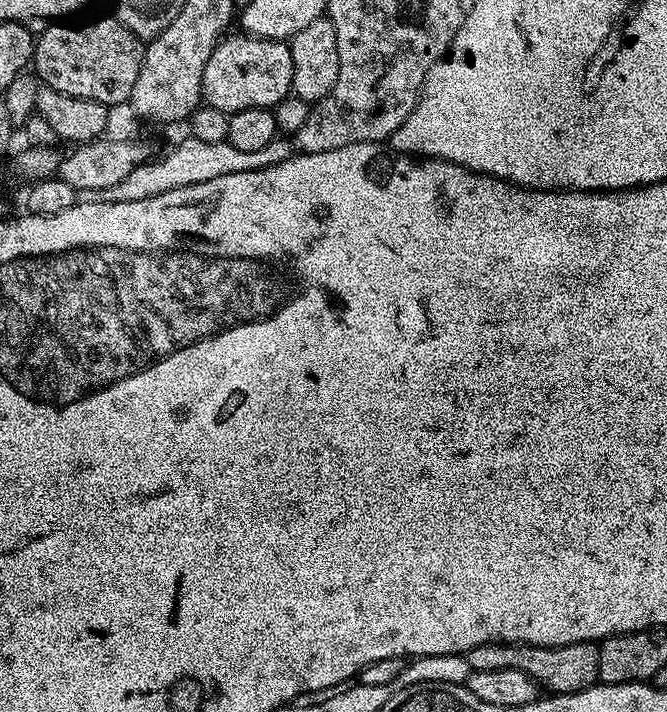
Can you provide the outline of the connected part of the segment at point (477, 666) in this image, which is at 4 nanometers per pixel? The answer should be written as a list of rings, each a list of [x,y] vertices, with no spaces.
[[[578,642],[570,646],[534,646],[533,644],[483,644],[468,651],[468,664],[473,672],[478,670],[520,670],[541,689],[557,696],[574,694],[592,687],[599,681],[598,654],[595,643]]]

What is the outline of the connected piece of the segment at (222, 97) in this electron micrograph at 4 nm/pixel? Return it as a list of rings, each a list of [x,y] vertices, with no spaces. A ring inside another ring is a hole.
[[[228,34],[216,45],[210,54],[210,62],[206,62],[206,70],[202,70],[200,90],[202,100],[207,107],[217,108],[226,113],[241,112],[251,108],[275,109],[292,92],[292,75],[294,62],[291,47],[283,40],[263,40],[257,36]]]

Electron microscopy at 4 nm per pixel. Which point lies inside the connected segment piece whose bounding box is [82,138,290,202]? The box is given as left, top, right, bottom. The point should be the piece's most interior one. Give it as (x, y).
(193, 161)

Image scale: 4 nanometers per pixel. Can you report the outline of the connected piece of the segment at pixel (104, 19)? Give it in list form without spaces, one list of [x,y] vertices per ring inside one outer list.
[[[107,15],[96,16],[93,20],[80,20],[77,24],[68,24],[72,22],[49,23],[41,31],[45,32],[39,33],[38,39],[35,41],[35,75],[47,87],[58,90],[62,94],[86,98],[109,106],[115,106],[115,104],[127,105],[131,101],[132,91],[138,82],[138,74],[144,61],[146,44],[139,36],[135,36],[125,24],[121,24],[115,15]]]

